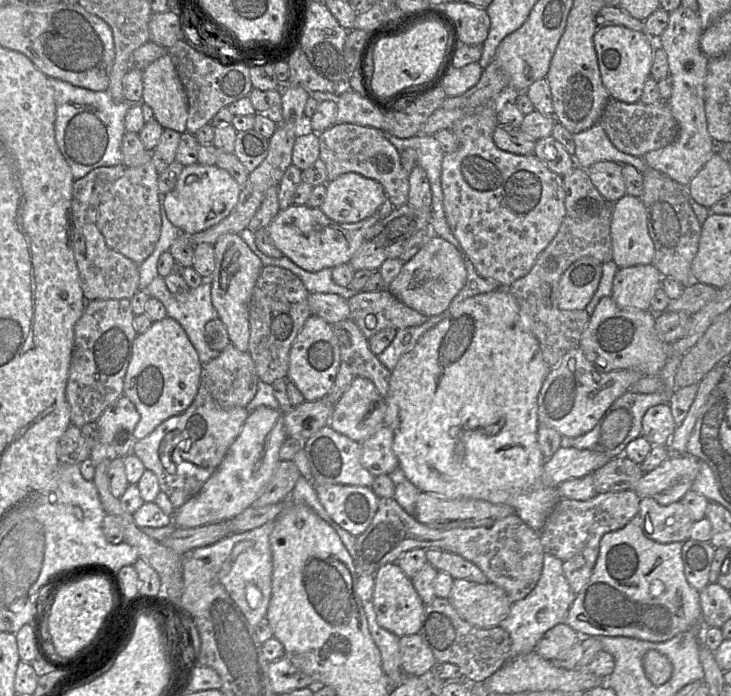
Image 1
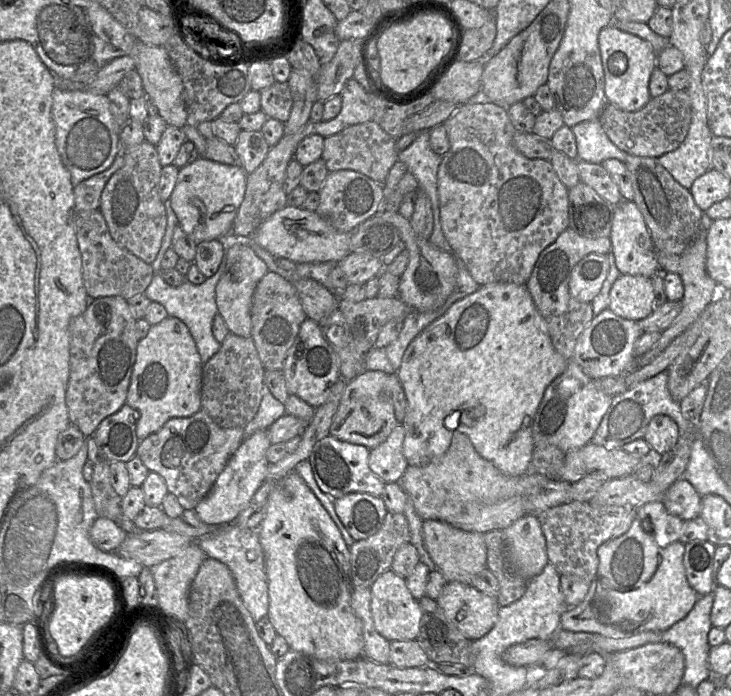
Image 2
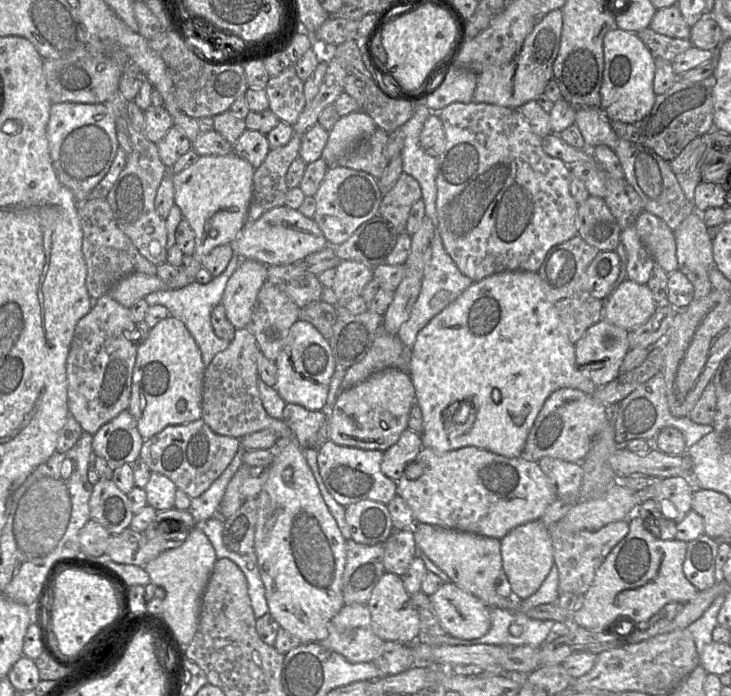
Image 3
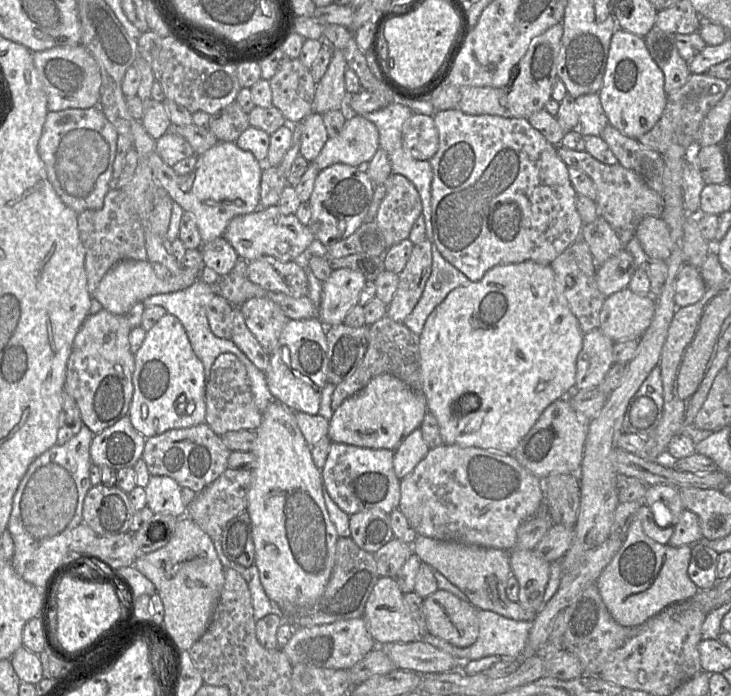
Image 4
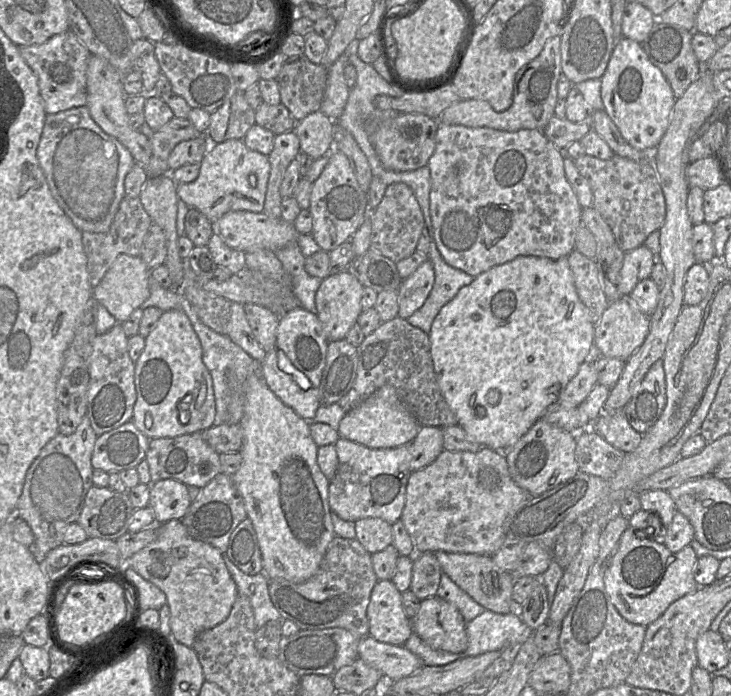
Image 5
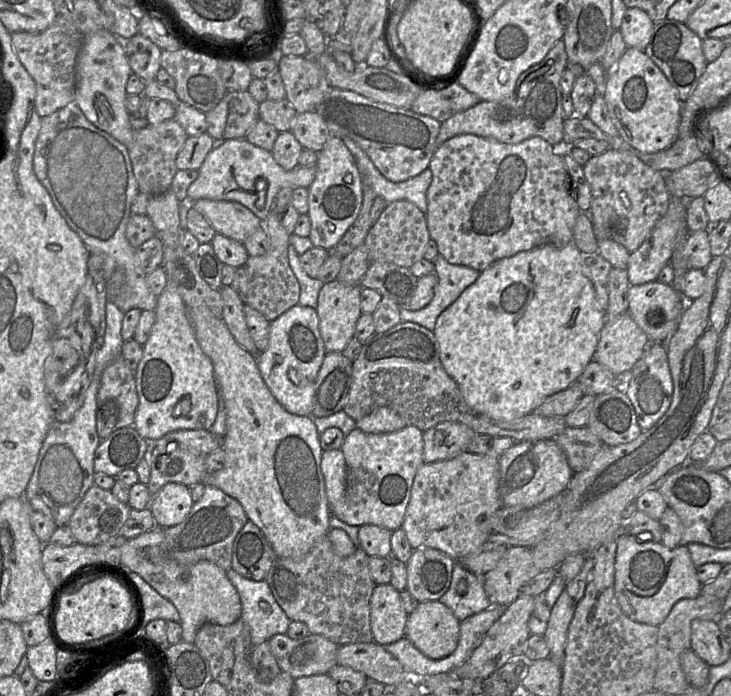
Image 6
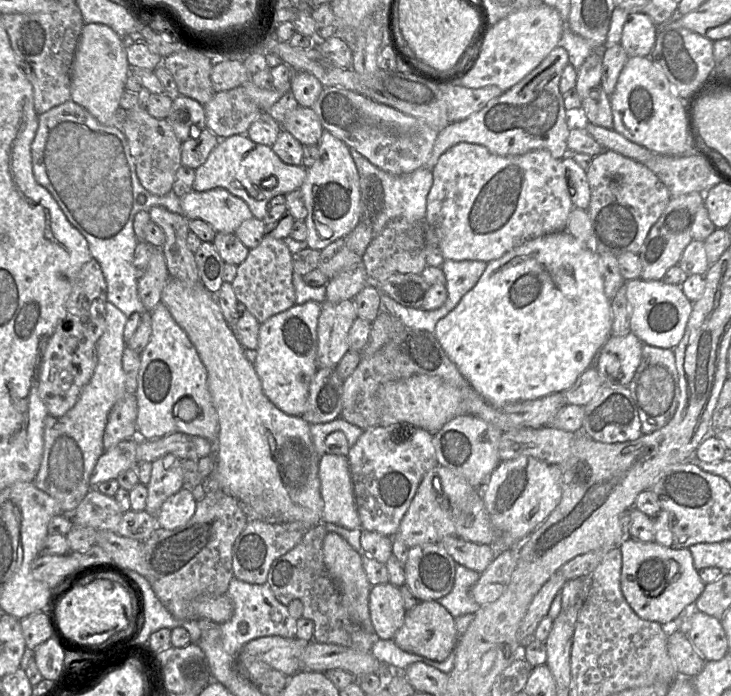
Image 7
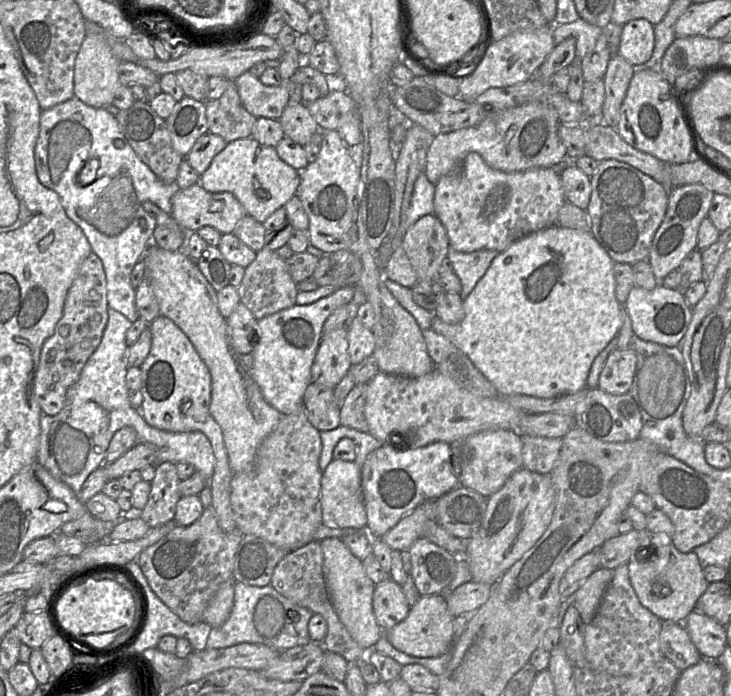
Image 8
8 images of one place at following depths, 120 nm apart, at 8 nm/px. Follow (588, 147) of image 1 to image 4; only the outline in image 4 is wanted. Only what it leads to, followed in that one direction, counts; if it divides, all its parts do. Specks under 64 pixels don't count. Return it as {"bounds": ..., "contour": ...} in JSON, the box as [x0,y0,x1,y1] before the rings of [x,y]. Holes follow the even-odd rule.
{"bounds":[576,93,610,136],"contour":[[[599,93],[576,98],[576,110],[579,115],[577,130],[583,136],[600,136],[610,123],[602,107]]]}

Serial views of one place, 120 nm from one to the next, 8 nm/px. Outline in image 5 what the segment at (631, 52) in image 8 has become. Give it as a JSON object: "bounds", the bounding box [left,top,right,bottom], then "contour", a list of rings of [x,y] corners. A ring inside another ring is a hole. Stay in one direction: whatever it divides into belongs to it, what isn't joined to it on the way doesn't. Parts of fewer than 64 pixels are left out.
{"bounds":[622,2,656,44],"contour":[[[627,2],[622,19],[623,37],[642,44],[656,23],[656,19],[654,14],[642,4]]]}

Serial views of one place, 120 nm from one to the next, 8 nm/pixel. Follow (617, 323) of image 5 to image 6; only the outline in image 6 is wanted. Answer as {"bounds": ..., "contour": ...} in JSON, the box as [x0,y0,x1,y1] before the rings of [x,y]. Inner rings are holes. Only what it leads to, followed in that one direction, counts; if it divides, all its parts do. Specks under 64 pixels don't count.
{"bounds":[594,312,649,376],"contour":[[[628,312],[606,317],[594,360],[619,376],[633,369],[649,344],[648,336]]]}

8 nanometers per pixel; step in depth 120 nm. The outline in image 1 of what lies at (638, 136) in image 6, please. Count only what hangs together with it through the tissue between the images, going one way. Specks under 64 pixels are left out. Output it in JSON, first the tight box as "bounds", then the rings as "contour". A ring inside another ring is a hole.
{"bounds":[593,26,655,103],"contour":[[[600,26],[594,34],[593,42],[602,83],[610,98],[625,103],[638,102],[653,63],[655,46],[650,36],[623,26]]]}

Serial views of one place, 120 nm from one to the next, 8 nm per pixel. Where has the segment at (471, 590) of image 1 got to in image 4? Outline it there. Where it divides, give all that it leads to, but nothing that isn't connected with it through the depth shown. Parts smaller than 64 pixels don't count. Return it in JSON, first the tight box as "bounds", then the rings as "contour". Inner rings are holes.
{"bounds":[424,589,478,648],"contour":[[[438,589],[424,598],[428,634],[460,648],[471,646],[478,638],[477,611],[469,601],[446,590]]]}

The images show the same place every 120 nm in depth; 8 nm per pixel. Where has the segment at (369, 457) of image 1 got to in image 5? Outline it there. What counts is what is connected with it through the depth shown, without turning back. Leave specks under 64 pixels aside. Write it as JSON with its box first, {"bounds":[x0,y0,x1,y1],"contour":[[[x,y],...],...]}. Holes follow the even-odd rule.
{"bounds":[409,426,443,472],"contour":[[[422,426],[409,446],[411,472],[422,469],[432,463],[443,448],[443,427]]]}

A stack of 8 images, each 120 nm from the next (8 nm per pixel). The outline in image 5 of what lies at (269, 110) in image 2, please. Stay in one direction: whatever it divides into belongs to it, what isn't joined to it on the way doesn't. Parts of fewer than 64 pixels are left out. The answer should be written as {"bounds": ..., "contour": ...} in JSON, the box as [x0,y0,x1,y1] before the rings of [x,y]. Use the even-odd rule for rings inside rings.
{"bounds":[276,55,328,121],"contour":[[[305,55],[286,56],[276,78],[281,103],[296,121],[319,111],[328,78],[328,69],[312,63]]]}

